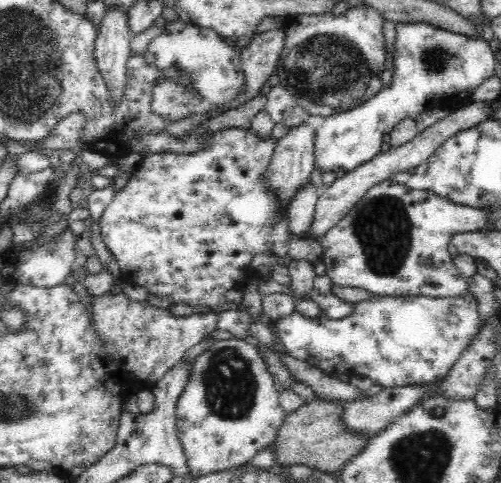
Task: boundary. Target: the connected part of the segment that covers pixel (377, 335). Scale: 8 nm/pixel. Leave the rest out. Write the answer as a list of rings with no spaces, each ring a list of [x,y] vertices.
[[[375,295],[373,300],[357,304],[355,312],[343,320],[329,320],[325,317],[308,320],[295,310],[290,316],[274,320],[273,323],[275,325],[273,332],[281,341],[287,355],[319,368],[326,374],[353,372],[355,376],[364,376],[384,388],[425,385],[441,380],[461,357],[465,348],[469,347],[481,326],[478,303],[470,296],[465,296],[465,298],[426,298],[425,296],[394,298]]]

